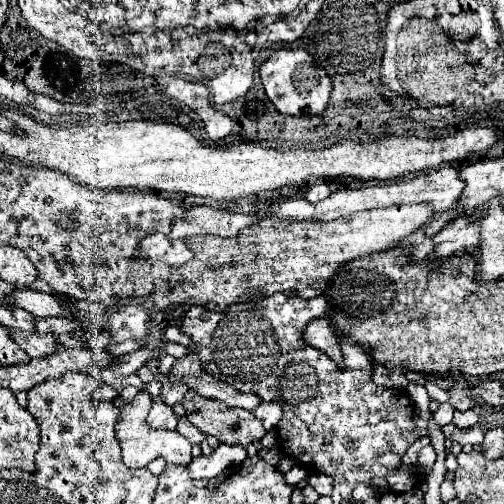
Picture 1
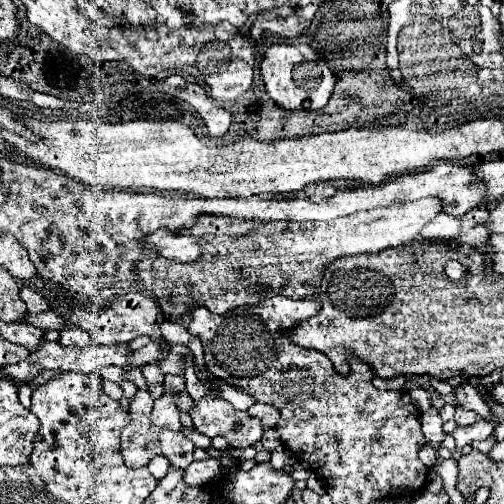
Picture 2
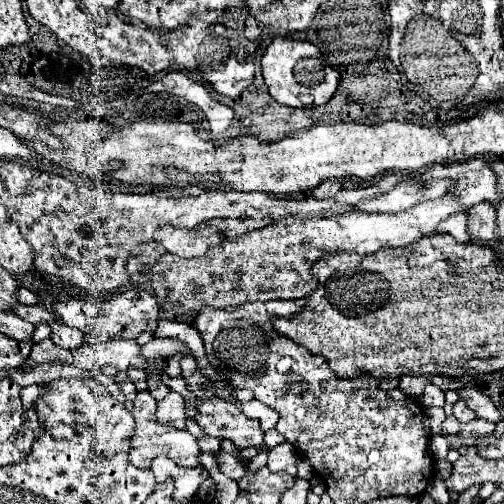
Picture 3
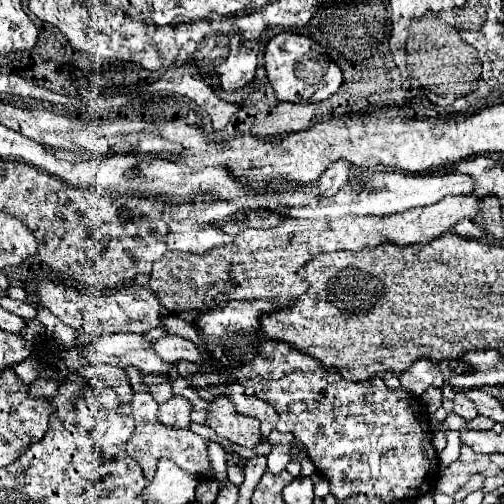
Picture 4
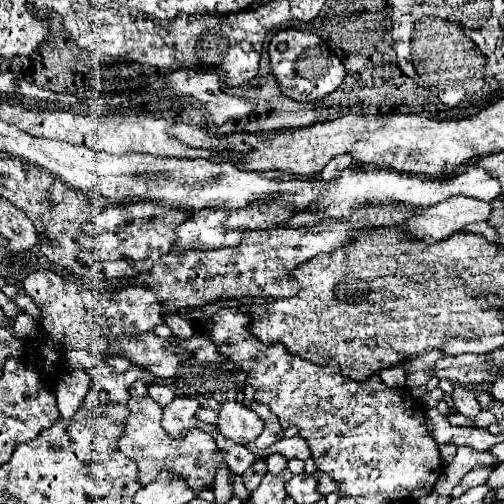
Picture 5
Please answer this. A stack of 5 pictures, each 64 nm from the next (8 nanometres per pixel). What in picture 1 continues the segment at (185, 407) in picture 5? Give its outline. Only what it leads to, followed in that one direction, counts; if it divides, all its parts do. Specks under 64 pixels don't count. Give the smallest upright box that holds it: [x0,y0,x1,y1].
[146,396,178,430]

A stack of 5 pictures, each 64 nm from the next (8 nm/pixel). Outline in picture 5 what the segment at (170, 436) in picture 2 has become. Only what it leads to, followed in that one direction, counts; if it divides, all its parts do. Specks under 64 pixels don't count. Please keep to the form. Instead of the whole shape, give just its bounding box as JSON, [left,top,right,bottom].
[118,398,224,496]

